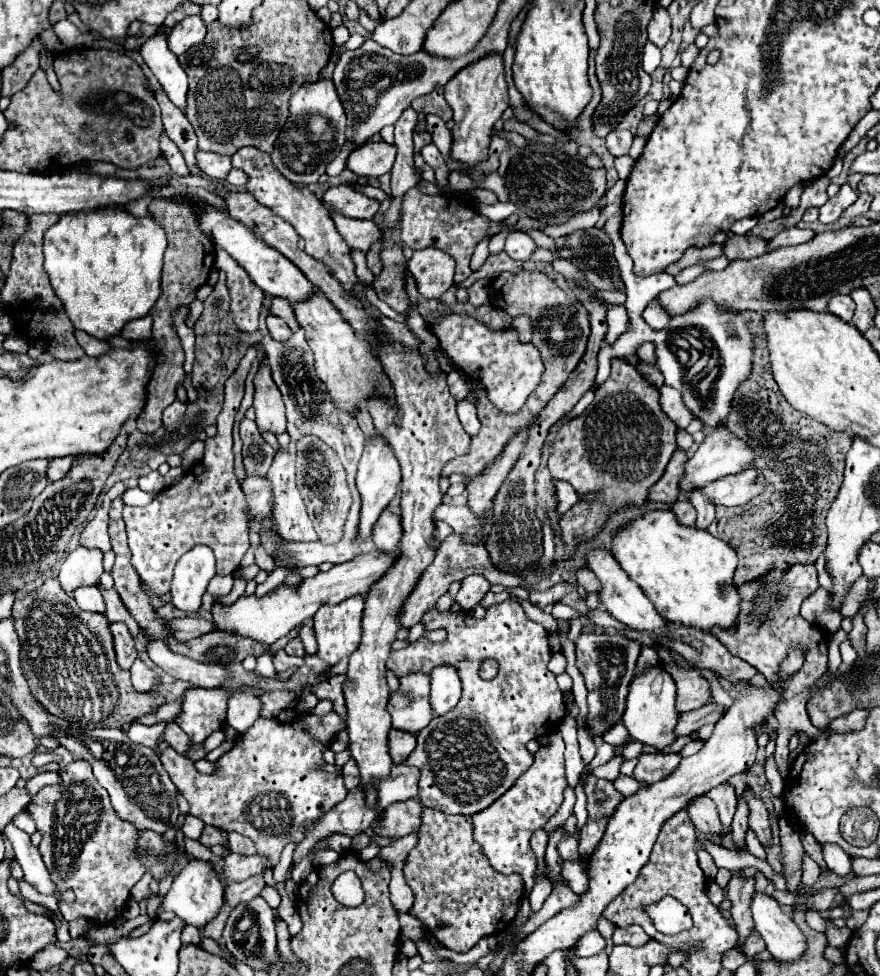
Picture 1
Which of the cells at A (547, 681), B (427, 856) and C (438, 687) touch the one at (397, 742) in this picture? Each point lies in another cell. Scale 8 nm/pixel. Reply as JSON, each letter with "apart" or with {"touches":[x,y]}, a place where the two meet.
{"A":{"touches":[413,750]},"B":"apart","C":"apart"}

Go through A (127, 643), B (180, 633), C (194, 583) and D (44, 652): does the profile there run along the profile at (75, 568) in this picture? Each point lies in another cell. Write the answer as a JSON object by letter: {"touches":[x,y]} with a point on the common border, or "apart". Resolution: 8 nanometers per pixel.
{"A":"apart","B":"apart","C":"apart","D":{"touches":[63,588]}}

